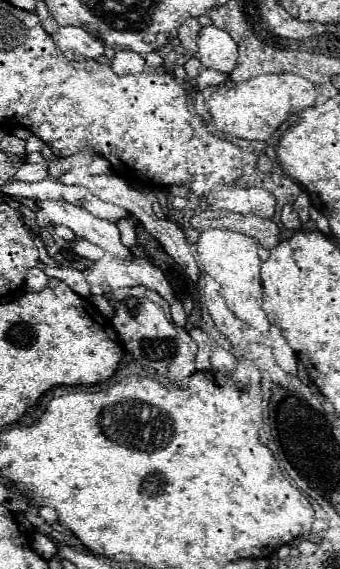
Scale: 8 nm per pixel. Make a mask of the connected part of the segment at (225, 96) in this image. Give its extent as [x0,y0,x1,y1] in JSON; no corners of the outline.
[207,73,319,141]

